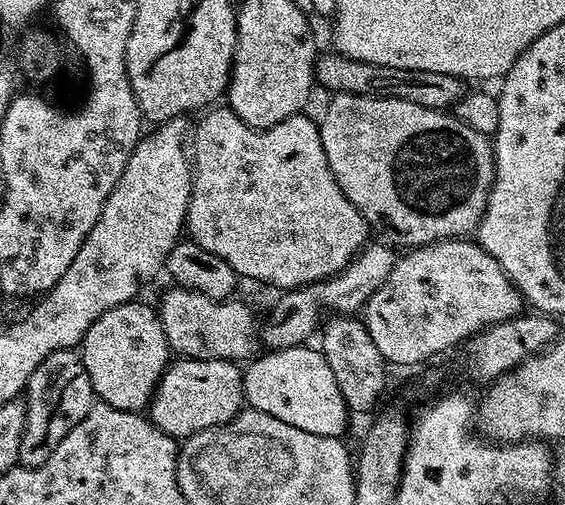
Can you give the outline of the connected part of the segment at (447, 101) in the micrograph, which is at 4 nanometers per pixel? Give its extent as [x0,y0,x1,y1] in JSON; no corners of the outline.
[315,52,466,110]

